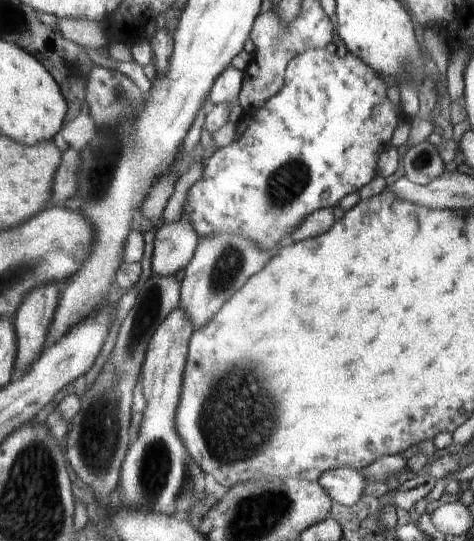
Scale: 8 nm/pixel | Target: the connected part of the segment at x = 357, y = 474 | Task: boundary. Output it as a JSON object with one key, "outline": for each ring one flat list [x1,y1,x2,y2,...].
{"outline":[[338,467,327,470,318,482,332,501,343,507,351,507,361,499,369,480,362,471]]}

